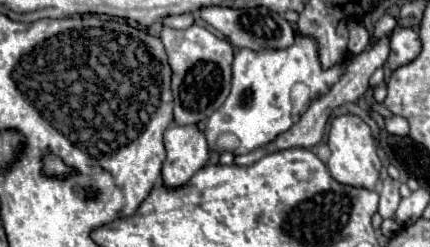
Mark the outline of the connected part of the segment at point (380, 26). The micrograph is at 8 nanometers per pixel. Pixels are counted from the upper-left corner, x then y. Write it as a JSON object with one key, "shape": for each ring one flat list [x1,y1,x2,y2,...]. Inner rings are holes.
{"shape":[[381,16,379,20,377,20,377,24,375,24,375,30,373,30,373,38,375,40,381,40,381,38,385,38,387,34,391,34,393,32,393,28,395,28,395,18,393,16]]}

